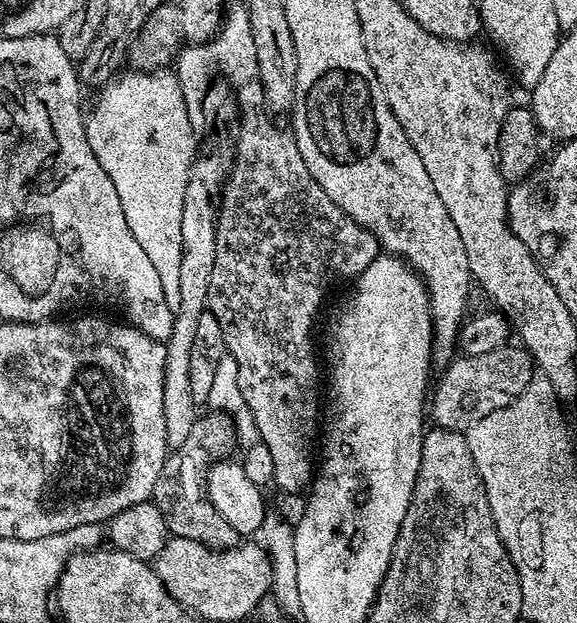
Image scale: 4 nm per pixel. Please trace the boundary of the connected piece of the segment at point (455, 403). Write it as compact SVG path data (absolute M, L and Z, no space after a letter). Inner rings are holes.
M504 345L493 349L493 353L481 353L480 355L460 354L442 368L443 376L439 379L439 384L434 384L433 390L429 395L429 415L433 420L434 426L444 427L450 431L466 432L467 428L472 427L481 417L489 417L502 407L508 407L516 395L520 395L529 385L533 374L533 360L531 354L522 346Z

